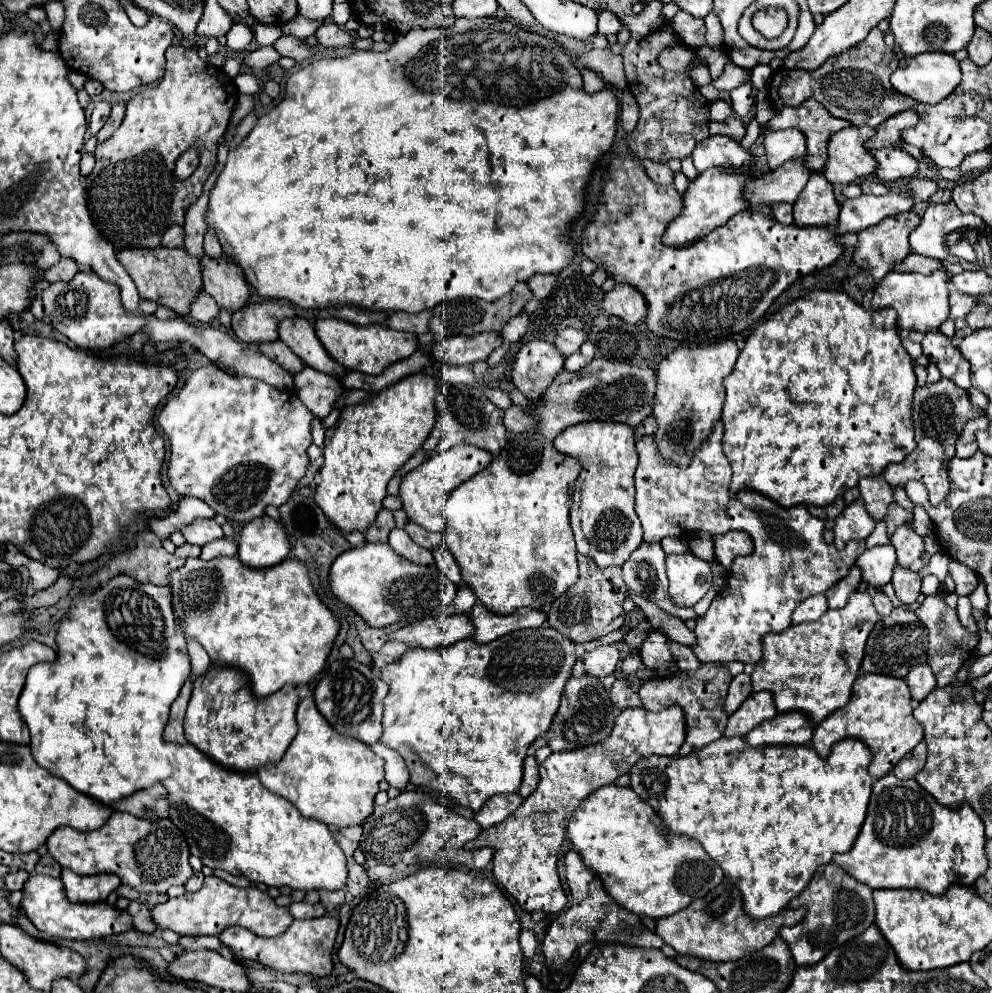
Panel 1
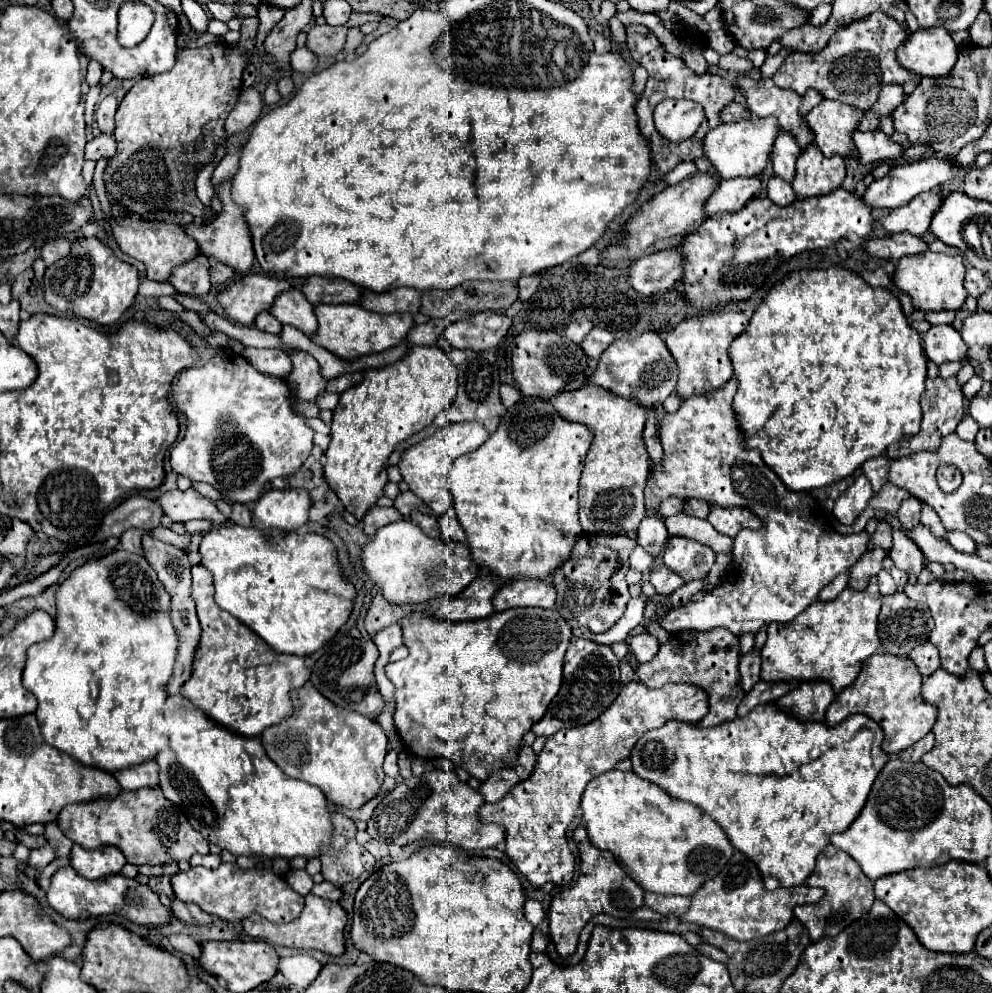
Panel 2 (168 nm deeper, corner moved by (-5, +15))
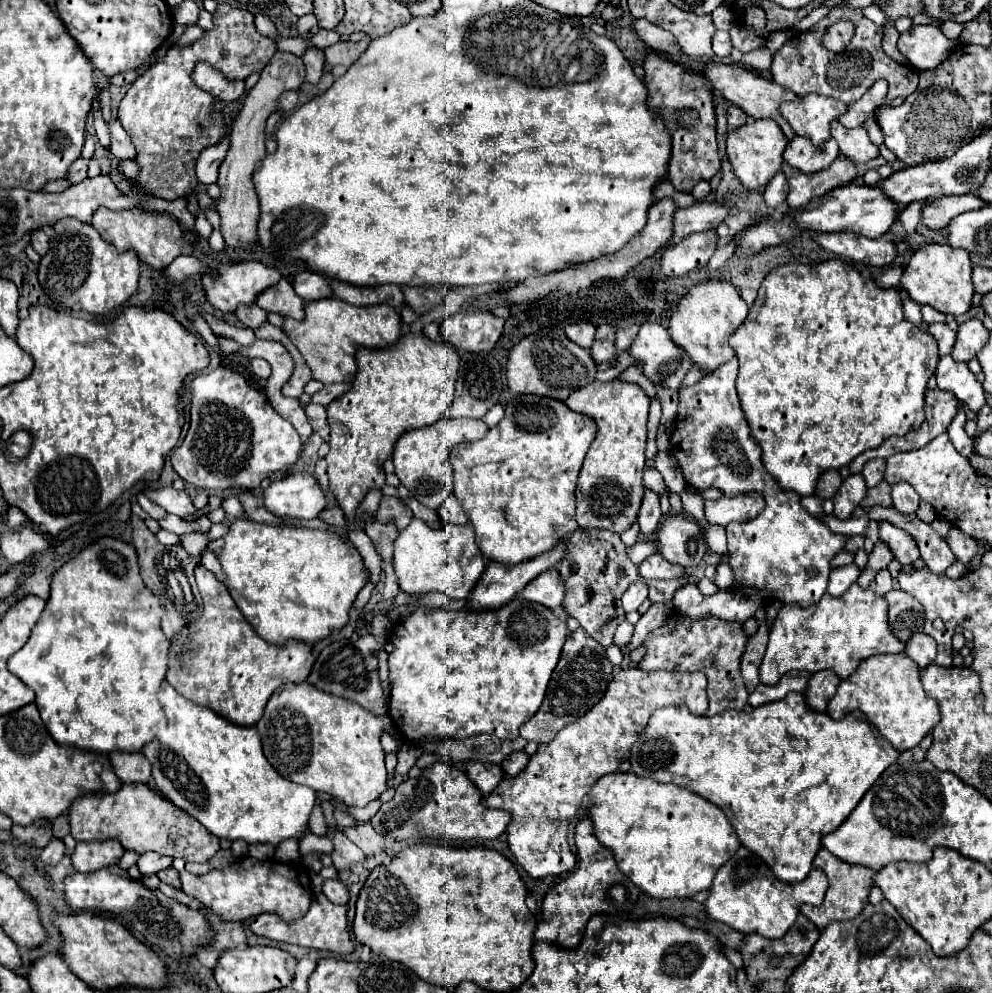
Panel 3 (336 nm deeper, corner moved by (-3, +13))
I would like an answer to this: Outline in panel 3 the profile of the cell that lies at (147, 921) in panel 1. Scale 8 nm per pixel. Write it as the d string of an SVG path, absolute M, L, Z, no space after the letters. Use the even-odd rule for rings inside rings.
M167 868L167 870L159 872L157 876L159 876L159 880L161 880L163 884L169 884L169 886L173 886L173 888L181 888L181 882L179 882L179 874L177 874L173 868Z

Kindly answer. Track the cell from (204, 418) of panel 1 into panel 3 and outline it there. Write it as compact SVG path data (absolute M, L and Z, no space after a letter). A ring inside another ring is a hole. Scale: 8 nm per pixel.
M219 364L217 370L199 374L191 380L191 426L183 444L171 454L173 470L185 480L185 484L203 490L253 490L271 472L287 472L301 458L301 454L303 440L299 438L293 424L275 414L267 394L253 388L241 372Z

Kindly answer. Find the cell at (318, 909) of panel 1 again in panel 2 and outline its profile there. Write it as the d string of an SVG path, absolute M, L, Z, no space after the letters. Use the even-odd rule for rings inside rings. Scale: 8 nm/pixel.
M329 882L315 884L311 892L317 894L317 896L321 896L321 898L325 898L325 900L333 900L333 902L341 898L341 888L337 888L335 884L329 884Z

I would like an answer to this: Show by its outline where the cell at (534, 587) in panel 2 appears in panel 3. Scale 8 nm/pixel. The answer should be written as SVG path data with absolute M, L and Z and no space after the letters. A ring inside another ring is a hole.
M551 568L551 570L545 570L543 574L539 574L537 578L533 578L517 596L555 610L557 606L561 606L563 594L565 594L563 580L559 578L559 572L555 568Z

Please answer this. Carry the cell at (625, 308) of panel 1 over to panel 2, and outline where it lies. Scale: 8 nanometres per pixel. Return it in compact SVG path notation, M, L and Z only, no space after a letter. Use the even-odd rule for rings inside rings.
M677 248L643 256L631 264L629 284L641 296L653 296L673 288L683 276L683 258Z

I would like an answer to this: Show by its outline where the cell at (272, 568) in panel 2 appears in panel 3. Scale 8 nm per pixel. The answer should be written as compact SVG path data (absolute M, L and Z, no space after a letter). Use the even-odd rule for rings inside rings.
M247 518L233 520L223 540L225 544L217 552L217 560L225 572L225 586L245 620L269 644L283 646L289 640L315 644L347 624L349 610L357 600L359 590L365 586L363 560L351 542L345 542L327 530L269 526Z

